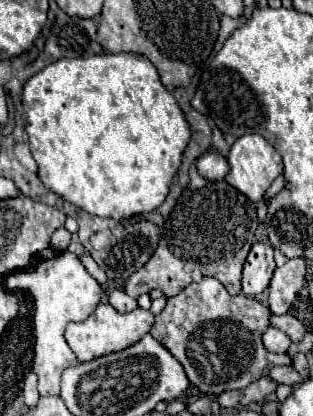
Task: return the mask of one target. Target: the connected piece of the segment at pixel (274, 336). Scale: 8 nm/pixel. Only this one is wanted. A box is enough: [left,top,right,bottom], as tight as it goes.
[262,326,292,354]

